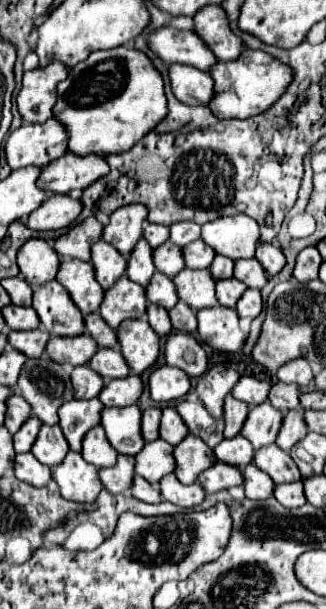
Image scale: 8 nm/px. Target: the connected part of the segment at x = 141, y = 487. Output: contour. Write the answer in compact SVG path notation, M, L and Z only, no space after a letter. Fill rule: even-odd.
M135 476L135 478L133 478L131 494L133 494L137 500L147 502L147 504L159 504L159 502L161 502L159 490L153 488L153 486L151 486L145 478L141 478L141 476Z

